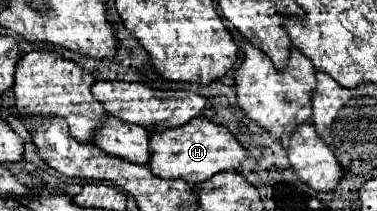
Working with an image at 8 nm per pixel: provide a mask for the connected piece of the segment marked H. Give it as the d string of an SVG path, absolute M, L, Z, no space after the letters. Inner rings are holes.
M195 117L183 127L167 129L163 133L153 133L149 139L151 151L151 173L163 179L183 179L189 185L203 183L215 173L227 169L239 169L247 159L245 147L235 141L235 137L223 127L205 117Z

